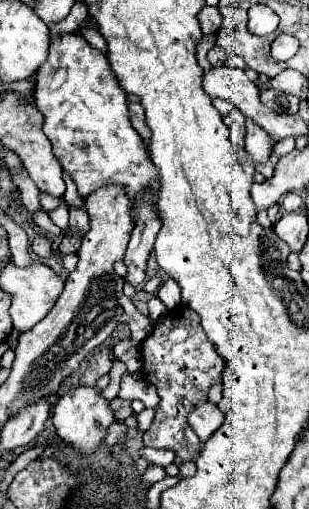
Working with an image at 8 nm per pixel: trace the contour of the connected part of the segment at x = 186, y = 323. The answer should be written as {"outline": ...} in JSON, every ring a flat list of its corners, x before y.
{"outline":[[177,306,169,310,163,322,155,324,153,332,141,342,141,362,143,378,157,388,161,398,155,408,155,420,143,434,145,446,173,450,177,466,195,460,201,450,201,442,191,430,187,416,197,404,207,400,209,388,215,382,221,382,225,368,223,356,219,356,217,348,209,342,205,330,199,324,199,316,187,306]]}

